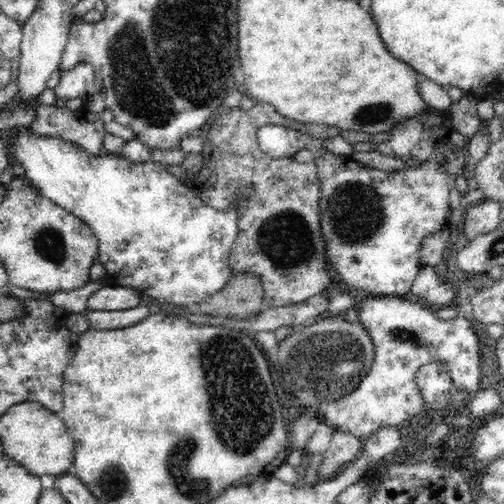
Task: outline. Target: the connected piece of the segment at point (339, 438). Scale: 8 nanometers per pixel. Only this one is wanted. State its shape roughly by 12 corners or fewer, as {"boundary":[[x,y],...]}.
{"boundary":[[335,430],[317,470],[335,479],[360,460],[357,436]]}

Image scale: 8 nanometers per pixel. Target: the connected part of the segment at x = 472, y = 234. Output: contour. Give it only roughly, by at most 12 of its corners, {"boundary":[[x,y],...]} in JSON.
{"boundary":[[485,198],[465,211],[467,244],[498,227],[500,201]]}

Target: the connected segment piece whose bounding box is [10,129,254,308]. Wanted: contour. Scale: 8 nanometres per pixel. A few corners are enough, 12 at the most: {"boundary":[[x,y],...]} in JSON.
{"boundary":[[18,130],[24,178],[99,240],[107,282],[220,292],[239,218],[151,160]]}

